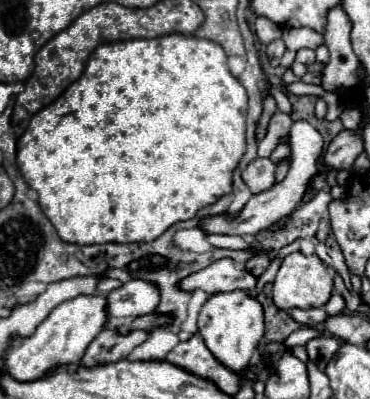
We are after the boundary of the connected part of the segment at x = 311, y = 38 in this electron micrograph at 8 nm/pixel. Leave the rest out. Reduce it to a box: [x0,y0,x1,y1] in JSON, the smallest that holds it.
[283,28,323,52]

